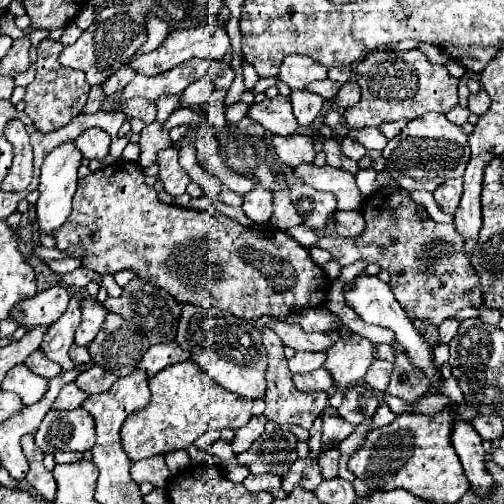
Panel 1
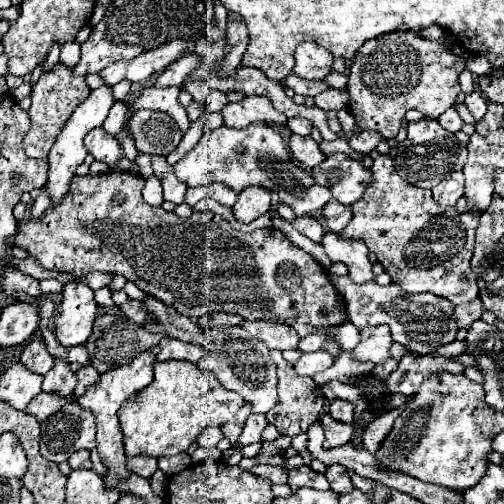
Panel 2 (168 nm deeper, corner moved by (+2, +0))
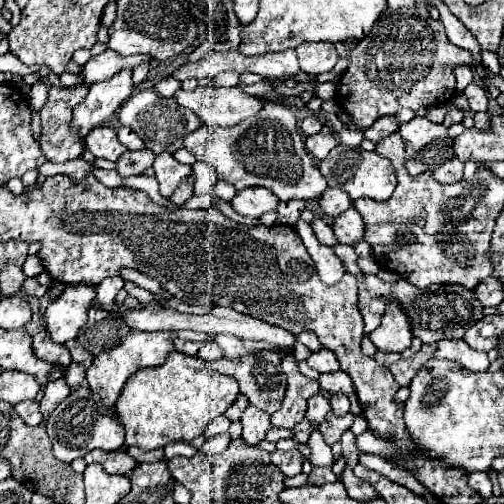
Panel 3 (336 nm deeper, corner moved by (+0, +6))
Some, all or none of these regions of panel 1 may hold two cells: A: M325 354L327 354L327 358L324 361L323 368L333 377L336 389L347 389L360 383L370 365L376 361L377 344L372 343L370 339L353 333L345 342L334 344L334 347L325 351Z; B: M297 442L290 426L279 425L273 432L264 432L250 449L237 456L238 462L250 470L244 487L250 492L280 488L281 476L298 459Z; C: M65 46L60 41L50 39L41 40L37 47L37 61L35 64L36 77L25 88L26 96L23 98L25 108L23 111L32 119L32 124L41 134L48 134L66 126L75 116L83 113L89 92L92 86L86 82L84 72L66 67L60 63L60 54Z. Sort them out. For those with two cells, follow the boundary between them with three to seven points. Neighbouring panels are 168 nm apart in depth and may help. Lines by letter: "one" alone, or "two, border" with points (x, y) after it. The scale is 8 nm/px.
A: one
B: two, border (250, 473), (271, 472), (280, 477)
C: one

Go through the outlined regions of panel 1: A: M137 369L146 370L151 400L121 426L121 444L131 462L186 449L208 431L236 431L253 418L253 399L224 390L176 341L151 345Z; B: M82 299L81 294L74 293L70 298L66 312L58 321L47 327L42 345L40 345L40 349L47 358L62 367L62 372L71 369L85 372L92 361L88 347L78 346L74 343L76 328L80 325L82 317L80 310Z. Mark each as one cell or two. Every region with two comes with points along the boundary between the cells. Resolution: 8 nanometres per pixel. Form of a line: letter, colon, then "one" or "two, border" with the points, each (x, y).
A: two, border (190, 359), (168, 365), (149, 377)
B: two, border (73, 342), (68, 349), (69, 356), (77, 363), (87, 366)

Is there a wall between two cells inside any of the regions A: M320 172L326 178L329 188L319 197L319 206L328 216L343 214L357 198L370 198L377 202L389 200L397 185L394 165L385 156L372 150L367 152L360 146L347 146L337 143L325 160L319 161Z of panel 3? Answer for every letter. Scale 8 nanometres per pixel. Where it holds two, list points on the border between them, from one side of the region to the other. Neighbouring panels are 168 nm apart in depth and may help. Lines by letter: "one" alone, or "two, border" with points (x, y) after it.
A: two, border (329, 187), (339, 187), (347, 193), (352, 201)

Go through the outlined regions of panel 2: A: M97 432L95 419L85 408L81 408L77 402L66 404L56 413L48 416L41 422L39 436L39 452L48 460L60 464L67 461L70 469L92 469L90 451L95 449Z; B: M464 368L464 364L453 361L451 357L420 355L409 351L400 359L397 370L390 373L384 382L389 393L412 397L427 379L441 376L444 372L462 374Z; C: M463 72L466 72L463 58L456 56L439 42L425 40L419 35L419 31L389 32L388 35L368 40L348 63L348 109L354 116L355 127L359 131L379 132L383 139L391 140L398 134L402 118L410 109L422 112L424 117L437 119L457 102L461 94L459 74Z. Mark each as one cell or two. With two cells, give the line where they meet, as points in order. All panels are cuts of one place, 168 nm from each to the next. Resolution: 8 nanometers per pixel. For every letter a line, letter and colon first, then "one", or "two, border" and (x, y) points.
A: two, border (89, 451), (85, 448), (74, 451), (67, 460)
B: one
C: one

